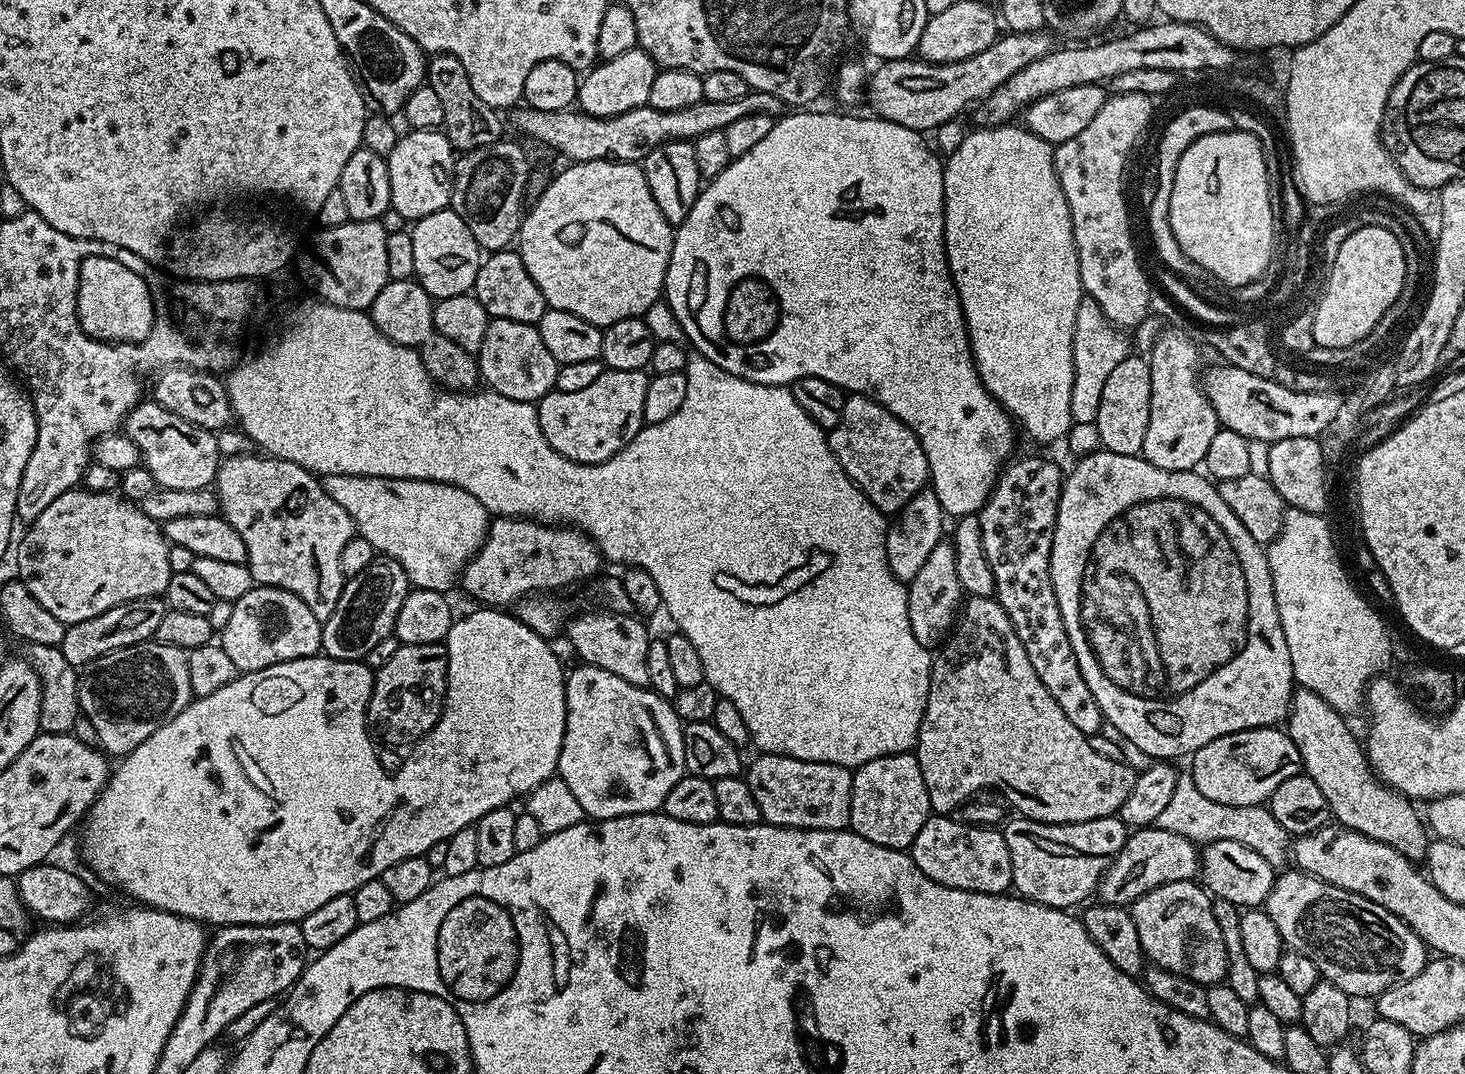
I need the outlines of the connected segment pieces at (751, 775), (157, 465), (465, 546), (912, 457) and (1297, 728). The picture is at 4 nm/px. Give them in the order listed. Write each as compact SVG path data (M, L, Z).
M757 755L752 765L747 765L746 779L754 802L758 802L761 817L769 824L780 824L783 828L822 828L844 830L849 827L850 798L852 797L852 772L837 764L823 764L799 760L789 756Z
M148 398L136 405L124 420L122 431L138 446L140 462L155 478L157 485L170 490L202 490L212 488L222 463L216 433L178 418L170 410Z
M325 476L322 483L326 494L350 514L359 536L381 557L400 563L412 588L447 593L488 536L486 506L453 484L369 476Z
M849 395L842 406L842 422L831 428L827 437L842 470L882 513L898 513L929 483L926 454L918 438L890 410L868 396Z
M1302 687L1293 691L1286 731L1294 746L1298 746L1303 771L1314 778L1318 790L1322 790L1335 823L1386 842L1386 846L1394 846L1394 850L1410 861L1423 861L1428 855L1430 832L1421 813L1420 816L1416 813L1417 805L1378 779L1368 763L1365 745L1356 741L1348 723L1326 698Z

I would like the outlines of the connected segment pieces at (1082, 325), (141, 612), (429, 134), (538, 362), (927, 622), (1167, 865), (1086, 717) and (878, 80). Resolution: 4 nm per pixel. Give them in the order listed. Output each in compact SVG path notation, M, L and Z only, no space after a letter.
M1083 299L1078 306L1078 318L1074 318L1074 390L1070 390L1070 414L1073 424L1095 424L1098 418L1098 402L1102 402L1102 389L1106 386L1106 381L1118 366L1130 354L1128 348L1127 335L1121 334L1117 329L1108 323L1101 312L1099 306L1093 300Z
M147 596L144 600L131 600L114 606L106 610L106 614L98 614L98 618L67 625L62 642L58 645L62 658L66 658L70 666L80 670L92 660L106 655L107 652L151 641L155 637L158 622L162 622L165 611L166 604L163 599Z
M434 128L405 131L386 159L390 174L391 208L398 210L405 222L421 220L426 218L426 214L449 207L457 157L443 131Z
M489 319L478 363L483 383L491 391L500 392L511 400L538 402L556 387L558 365L550 350L546 350L546 342L542 342L539 327L535 324Z
M943 538L931 550L929 558L922 565L913 580L906 584L908 590L908 613L910 614L910 630L914 634L914 638L918 638L918 642L922 647L929 650L939 649L944 643L946 637L951 633L954 627L954 621L957 619L958 613L962 607L962 589L958 582L958 566L954 563L954 546L951 539Z
M1155 826L1137 828L1112 859L1108 873L1100 880L1099 899L1106 904L1128 906L1142 894L1166 882L1196 880L1200 875L1200 854L1201 849L1191 840L1182 838L1182 834L1170 834L1170 830Z
M1024 456L1021 460L1013 459L1001 471L988 501L984 503L978 515L980 517L980 533L982 534L982 550L986 554L986 562L990 562L990 570L994 574L996 591L994 598L1006 610L1006 618L1014 626L1022 646L1026 646L1026 658L1030 658L1030 666L1034 666L1034 674L1042 678L1042 686L1050 690L1054 702L1062 714L1082 734L1095 737L1100 727L1105 724L1104 715L1094 702L1094 694L1090 694L1090 686L1086 686L1086 678L1082 678L1082 670L1078 670L1078 658L1074 658L1074 646L1070 646L1070 638L1062 622L1062 610L1058 610L1058 598L1054 594L1054 586L1050 578L1050 554L1054 526L1058 518L1058 502L1060 501L1060 485L1062 471L1052 460L1043 460L1040 456Z
M1041 30L1032 33L1011 33L1001 35L982 54L974 54L974 58L966 58L962 62L953 64L928 64L919 58L909 58L906 60L886 60L879 65L880 69L876 73L869 75L866 80L866 104L869 104L873 117L889 120L898 126L906 126L910 130L921 134L928 134L931 128L936 128L939 124L944 124L947 120L955 118L959 112L964 112L968 107L979 105L1006 78L1014 78L1022 66L1030 66L1030 62L1038 62L1047 52L1053 51L1053 37L1047 31Z

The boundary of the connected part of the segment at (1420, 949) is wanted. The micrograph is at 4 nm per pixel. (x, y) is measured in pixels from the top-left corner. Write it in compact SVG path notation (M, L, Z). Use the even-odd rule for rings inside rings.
M1281 871L1277 875L1266 901L1266 911L1270 918L1274 918L1274 926L1278 926L1278 934L1282 934L1285 945L1293 952L1306 954L1306 958L1318 966L1321 977L1338 986L1338 990L1345 992L1349 998L1375 998L1390 986L1414 978L1428 963L1430 952L1424 941L1397 916L1390 914L1390 910L1378 906L1378 902L1370 902L1370 898L1327 884L1308 872L1288 871Z

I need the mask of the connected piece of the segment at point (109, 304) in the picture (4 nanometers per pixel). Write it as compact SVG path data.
M84 254L78 264L82 266L82 282L80 282L80 314L82 314L82 330L88 338L102 340L106 338L110 346L138 346L140 338L148 340L148 328L150 328L150 316L152 316L152 292L150 280L140 274L138 270L130 268L128 264L120 262L118 256L110 254Z

